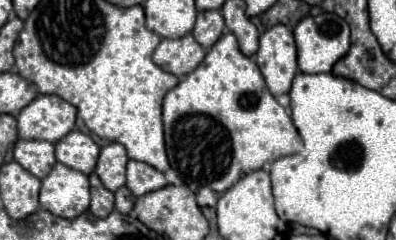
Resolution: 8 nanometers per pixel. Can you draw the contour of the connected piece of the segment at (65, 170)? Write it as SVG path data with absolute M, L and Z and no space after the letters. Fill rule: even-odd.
M56 163L50 175L42 181L40 203L56 217L74 219L90 207L88 177L62 163Z

